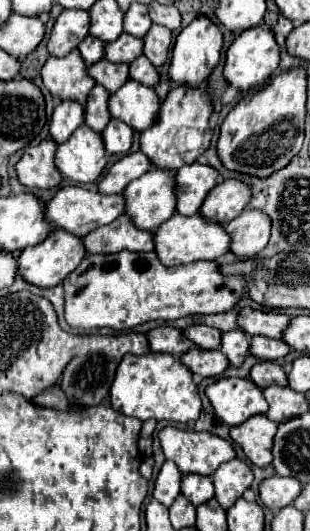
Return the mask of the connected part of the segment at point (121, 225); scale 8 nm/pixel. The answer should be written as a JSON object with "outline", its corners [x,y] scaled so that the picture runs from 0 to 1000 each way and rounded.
{"outline":[[[387,405],[374,416],[361,416],[361,424],[335,424],[323,431],[303,431],[297,439],[284,439],[284,446],[271,446],[271,465],[284,476],[381,476],[394,469],[490,473],[490,439],[452,439],[452,431],[439,431],[439,424],[426,424],[426,416],[413,416],[413,409]]]}

